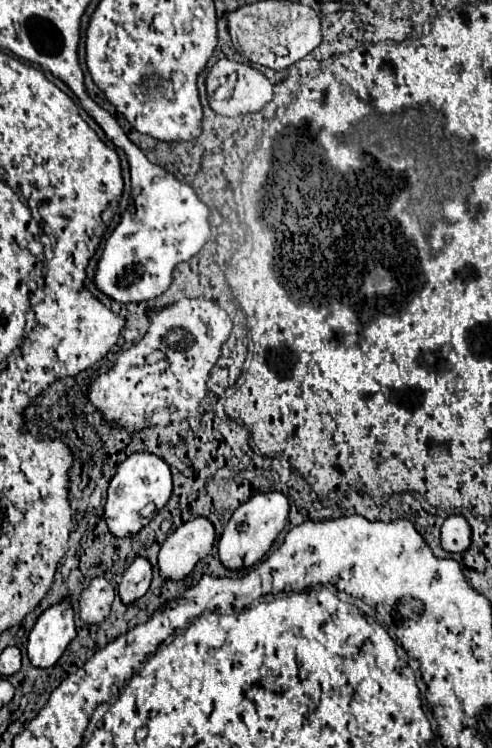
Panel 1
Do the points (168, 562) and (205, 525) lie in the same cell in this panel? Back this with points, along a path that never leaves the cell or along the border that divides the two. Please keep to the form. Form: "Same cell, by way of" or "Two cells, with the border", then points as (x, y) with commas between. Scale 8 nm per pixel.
Same cell, by way of (176, 557)

